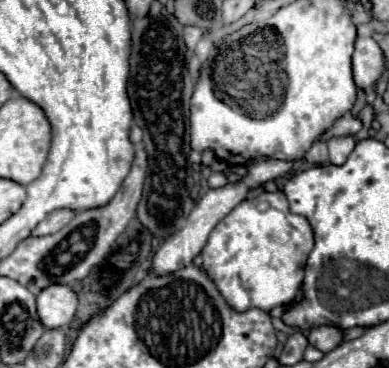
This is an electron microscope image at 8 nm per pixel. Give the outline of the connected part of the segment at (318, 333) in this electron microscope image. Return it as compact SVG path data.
M318 326L312 328L308 334L308 340L312 346L316 346L322 352L330 352L332 348L336 348L344 338L344 330L338 326Z

